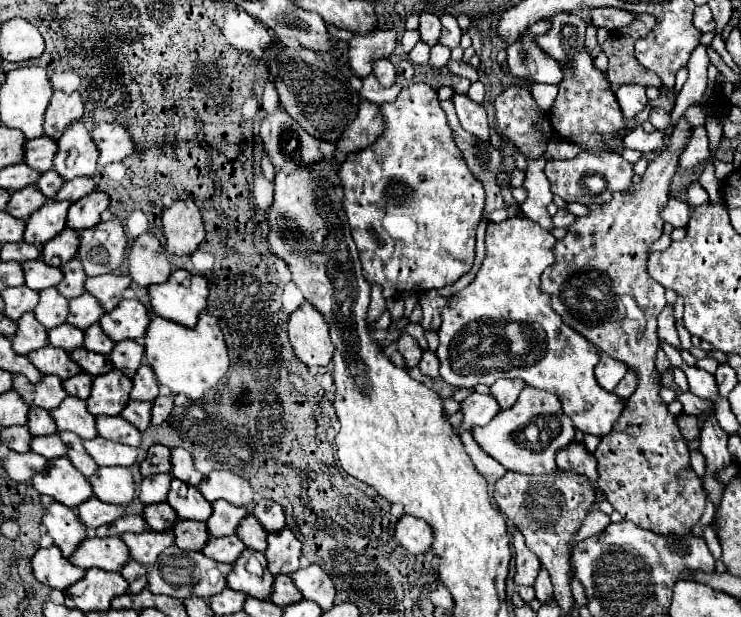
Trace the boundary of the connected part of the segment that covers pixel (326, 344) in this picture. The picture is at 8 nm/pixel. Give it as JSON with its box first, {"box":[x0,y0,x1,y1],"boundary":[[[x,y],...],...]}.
{"box":[287,301,333,367],"boundary":[[[309,301],[289,315],[287,333],[295,355],[307,367],[325,367],[331,363],[333,343],[329,339],[329,325]]]}

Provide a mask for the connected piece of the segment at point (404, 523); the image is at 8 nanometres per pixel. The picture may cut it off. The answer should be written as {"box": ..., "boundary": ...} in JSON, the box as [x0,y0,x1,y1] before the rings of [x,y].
{"box":[393,515,431,555],"boundary":[[[403,515],[397,521],[393,535],[399,545],[413,555],[427,553],[431,549],[431,527],[423,519]]]}

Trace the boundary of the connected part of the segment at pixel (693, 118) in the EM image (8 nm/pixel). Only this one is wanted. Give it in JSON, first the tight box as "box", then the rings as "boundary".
{"box":[683,104,706,129],"boundary":[[[698,104],[690,106],[683,116],[693,129],[704,125],[706,121],[706,115]]]}

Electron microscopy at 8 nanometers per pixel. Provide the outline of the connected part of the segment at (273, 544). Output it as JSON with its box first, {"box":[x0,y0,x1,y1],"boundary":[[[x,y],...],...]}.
{"box":[265,529,301,575],"boundary":[[[283,529],[279,533],[269,533],[267,535],[267,549],[265,549],[265,559],[267,559],[267,569],[271,575],[281,575],[287,573],[291,575],[293,571],[299,569],[299,557],[301,557],[301,543],[293,535],[291,529]]]}

